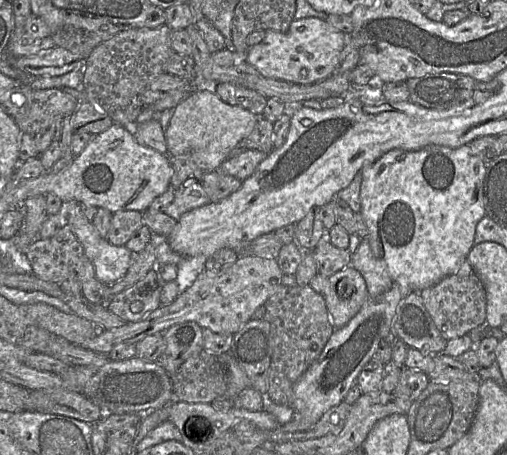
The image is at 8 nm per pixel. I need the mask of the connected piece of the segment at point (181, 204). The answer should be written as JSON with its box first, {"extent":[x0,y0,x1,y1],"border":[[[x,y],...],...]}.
{"extent":[164,179,210,221],"border":[[[187,179],[183,185],[174,190],[174,200],[165,209],[164,213],[176,221],[179,220],[184,213],[210,203],[202,182],[197,179]]]}

